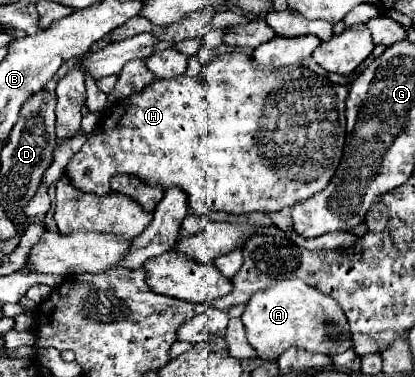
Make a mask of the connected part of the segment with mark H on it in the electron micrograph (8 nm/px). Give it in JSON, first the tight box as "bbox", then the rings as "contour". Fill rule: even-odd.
{"bbox":[65,51,347,217],"contour":[[[231,51],[225,55],[215,57],[205,65],[205,69],[197,77],[173,77],[173,79],[155,79],[141,91],[129,95],[127,99],[117,103],[117,114],[109,110],[101,121],[101,129],[95,131],[83,145],[79,153],[73,155],[69,161],[65,175],[69,177],[71,185],[83,193],[109,193],[109,179],[113,175],[135,175],[149,185],[157,185],[163,191],[169,187],[181,187],[181,191],[189,197],[191,213],[205,217],[211,211],[225,211],[229,215],[247,215],[247,213],[271,213],[281,211],[285,207],[295,207],[301,201],[307,201],[315,193],[323,191],[323,187],[335,175],[341,155],[343,155],[343,141],[345,141],[345,99],[347,87],[331,83],[327,77],[313,73],[309,67],[297,67],[295,71],[261,71],[253,67],[253,61],[243,51]]]}

